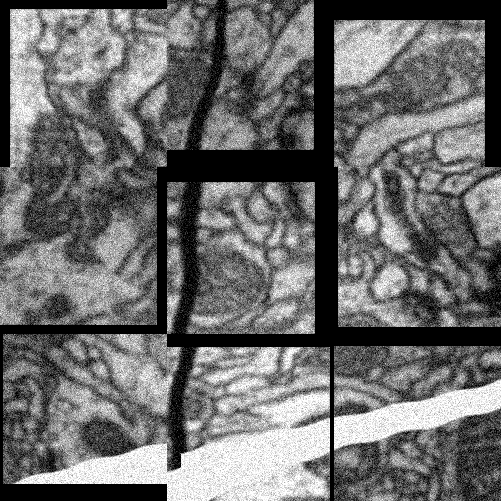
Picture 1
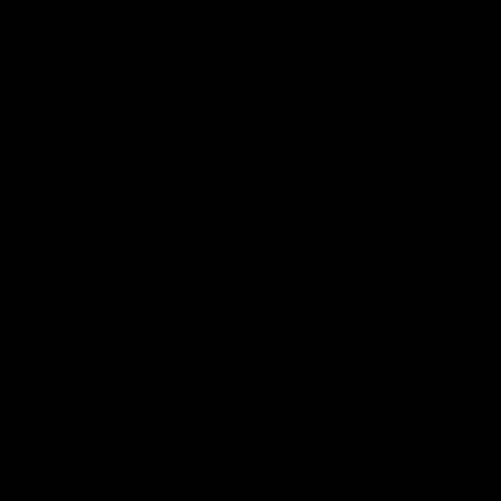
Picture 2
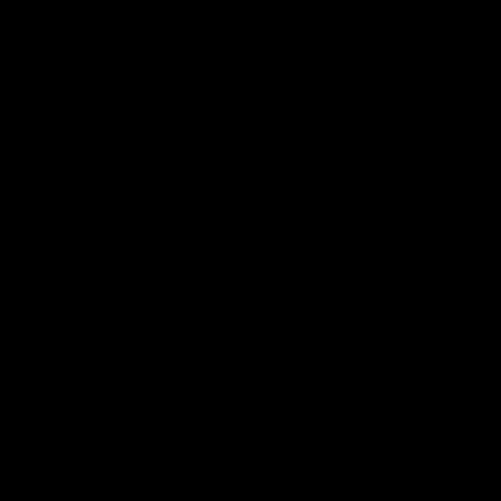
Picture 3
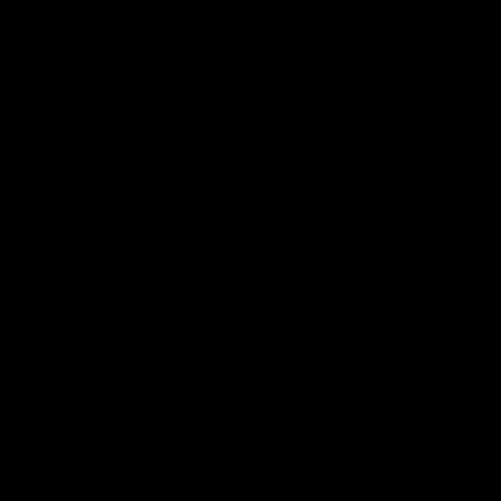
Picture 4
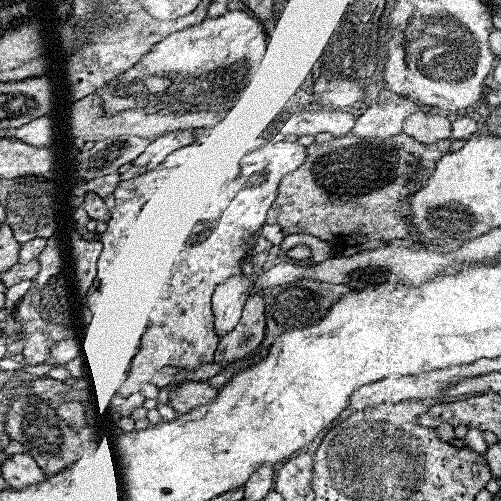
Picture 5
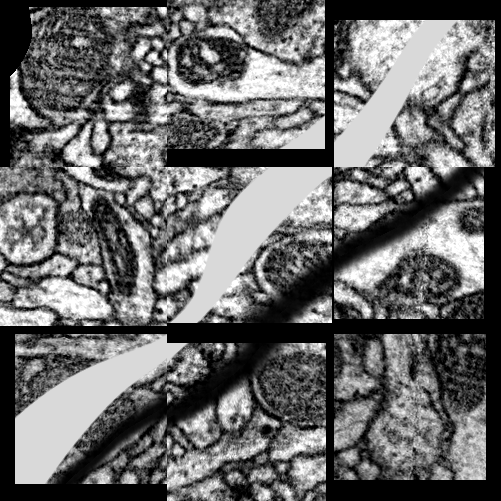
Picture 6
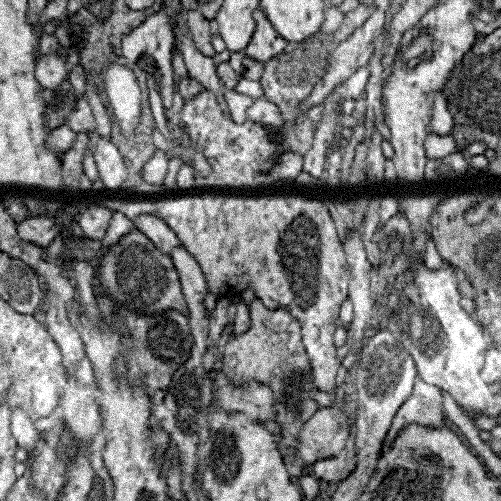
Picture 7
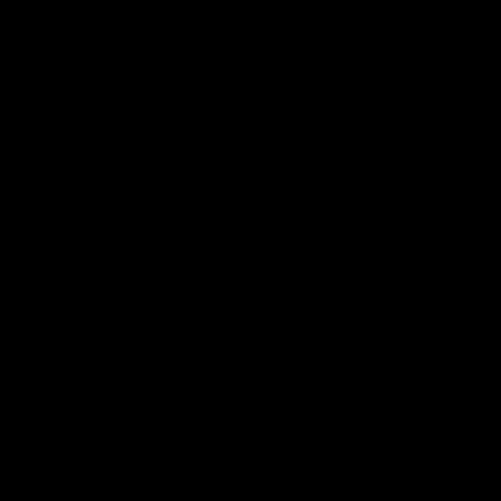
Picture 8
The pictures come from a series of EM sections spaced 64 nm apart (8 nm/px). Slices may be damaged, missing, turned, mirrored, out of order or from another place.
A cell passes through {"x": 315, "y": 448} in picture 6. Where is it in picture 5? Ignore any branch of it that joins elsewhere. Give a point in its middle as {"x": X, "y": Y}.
{"x": 186, "y": 398}

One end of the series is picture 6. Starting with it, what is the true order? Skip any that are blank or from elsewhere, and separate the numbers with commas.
6, 1, 7, 5

